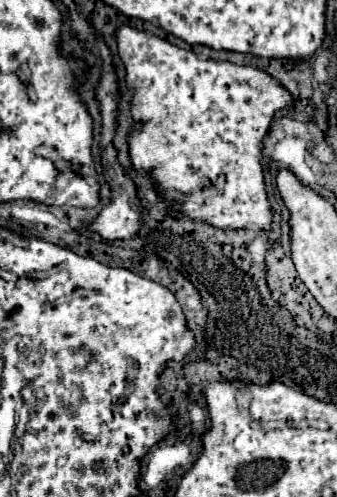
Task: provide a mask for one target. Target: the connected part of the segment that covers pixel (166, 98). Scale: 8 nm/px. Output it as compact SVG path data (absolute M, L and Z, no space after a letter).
M132 27L118 31L118 51L126 63L126 81L136 89L132 101L132 132L140 133L134 133L130 139L134 169L150 173L158 183L158 191L166 199L180 203L192 219L222 229L268 229L272 211L260 167L260 143L270 129L274 113L292 103L290 93L274 77L256 67L240 67L212 59L202 61L190 49L180 49L152 33Z

